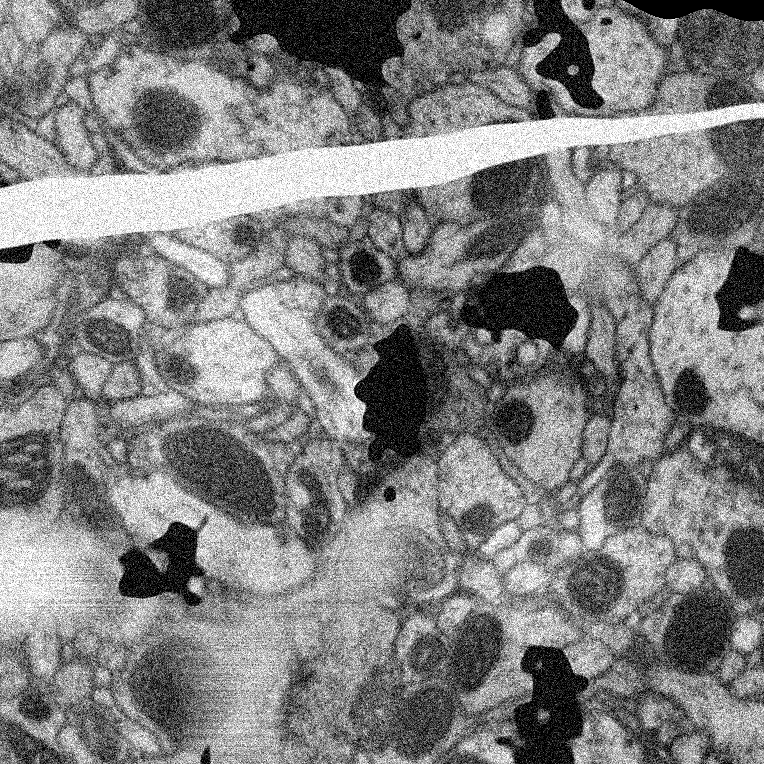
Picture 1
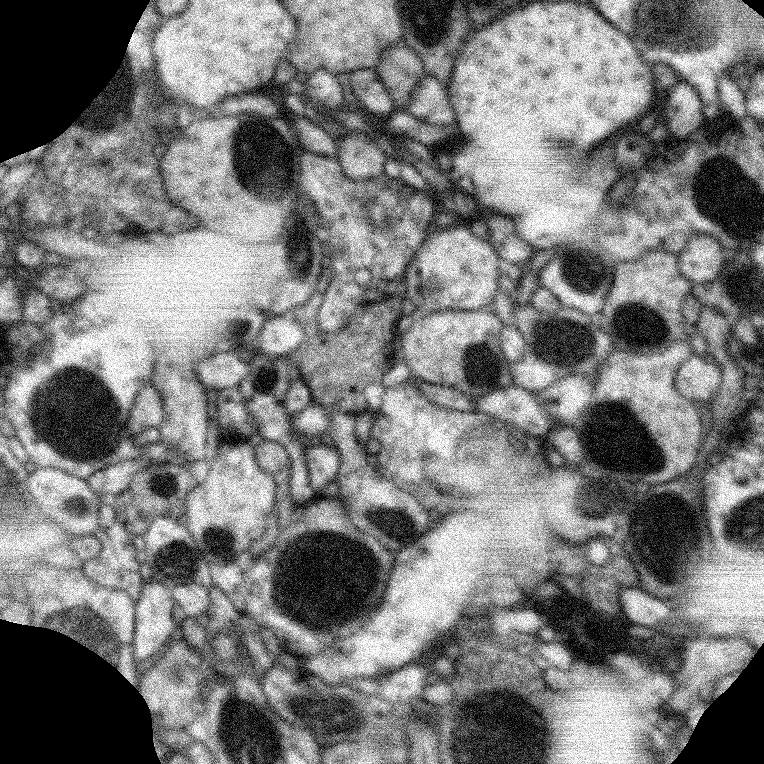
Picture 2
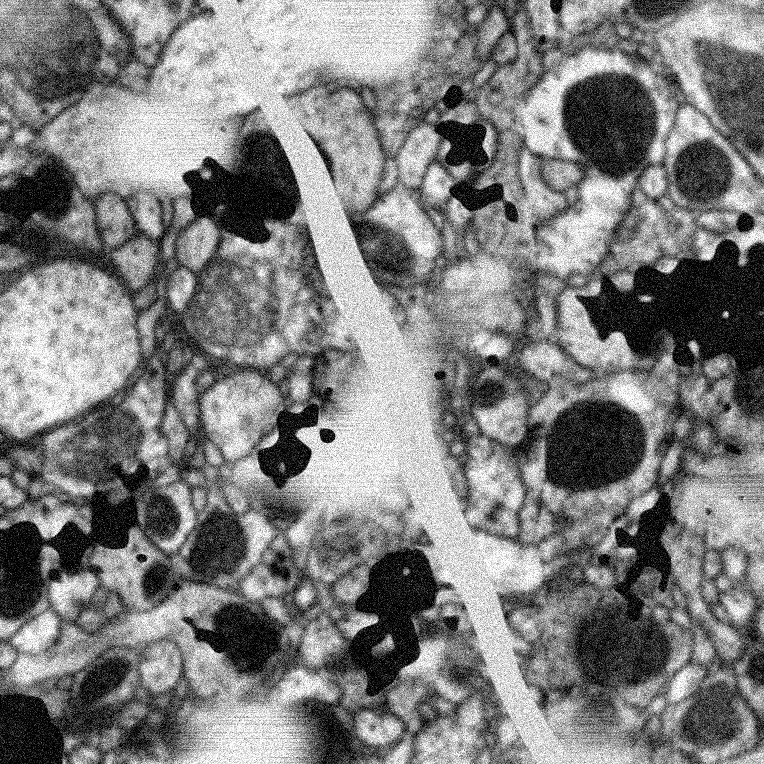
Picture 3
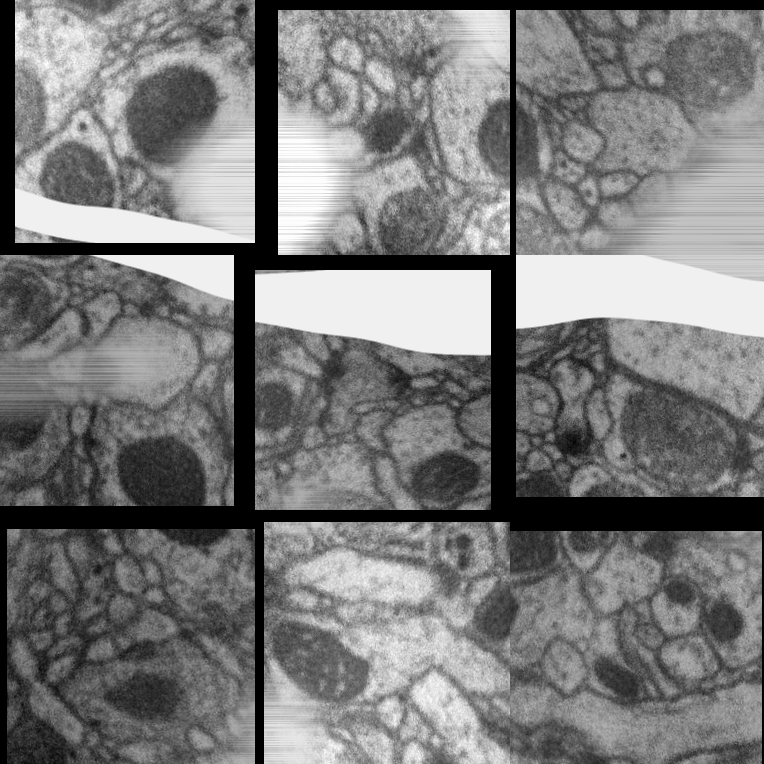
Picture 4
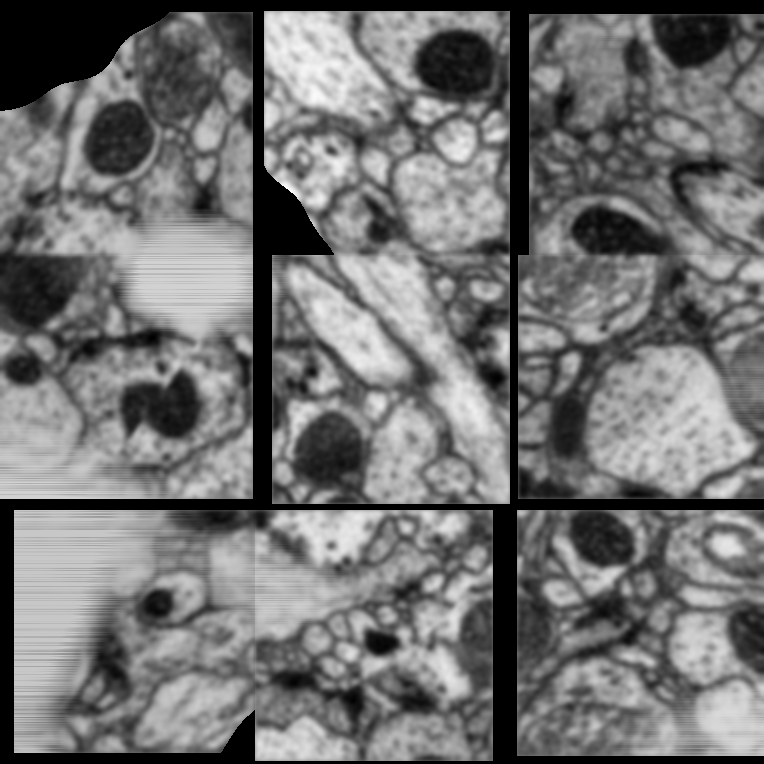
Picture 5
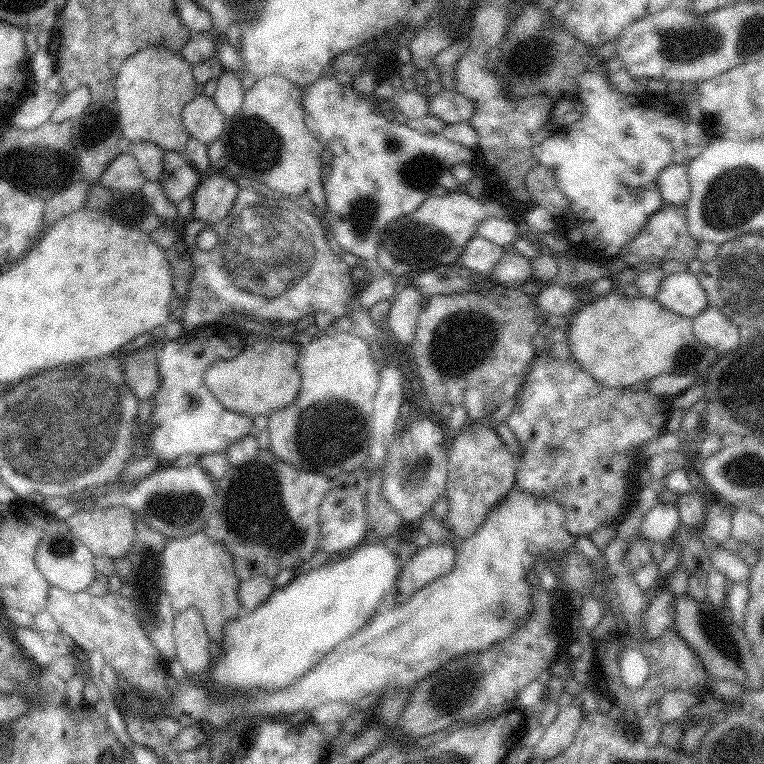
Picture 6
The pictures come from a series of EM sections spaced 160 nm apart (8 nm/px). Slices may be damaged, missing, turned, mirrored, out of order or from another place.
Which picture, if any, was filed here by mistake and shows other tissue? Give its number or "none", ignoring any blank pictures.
none

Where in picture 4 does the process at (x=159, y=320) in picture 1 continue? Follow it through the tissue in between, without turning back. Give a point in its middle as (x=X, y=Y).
(x=108, y=269)

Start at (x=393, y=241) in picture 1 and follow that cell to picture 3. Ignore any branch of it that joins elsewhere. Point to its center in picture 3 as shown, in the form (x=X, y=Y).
(x=437, y=184)

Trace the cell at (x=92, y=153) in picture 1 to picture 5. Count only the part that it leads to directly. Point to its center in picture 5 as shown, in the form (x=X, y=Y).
(x=110, y=133)

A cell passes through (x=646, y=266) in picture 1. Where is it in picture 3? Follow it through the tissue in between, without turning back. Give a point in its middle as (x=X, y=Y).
(x=138, y=261)

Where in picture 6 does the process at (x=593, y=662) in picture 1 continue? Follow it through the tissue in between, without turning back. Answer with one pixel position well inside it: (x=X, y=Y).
(x=191, y=642)

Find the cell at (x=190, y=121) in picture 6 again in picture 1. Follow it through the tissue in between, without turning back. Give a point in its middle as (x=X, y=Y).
(x=602, y=190)

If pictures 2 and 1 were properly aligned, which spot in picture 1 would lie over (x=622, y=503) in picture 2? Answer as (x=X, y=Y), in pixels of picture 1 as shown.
(x=423, y=675)

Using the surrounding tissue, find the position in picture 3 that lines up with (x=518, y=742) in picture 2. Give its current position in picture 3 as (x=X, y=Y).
(x=605, y=659)

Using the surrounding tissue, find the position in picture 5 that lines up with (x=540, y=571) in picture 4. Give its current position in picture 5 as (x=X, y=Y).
(x=366, y=470)

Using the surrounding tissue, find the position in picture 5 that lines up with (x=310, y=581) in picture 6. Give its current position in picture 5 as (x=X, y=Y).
(x=353, y=365)

